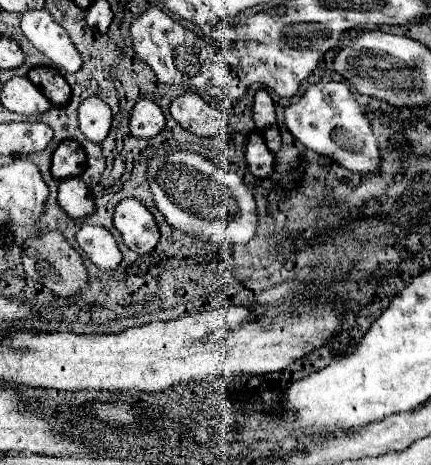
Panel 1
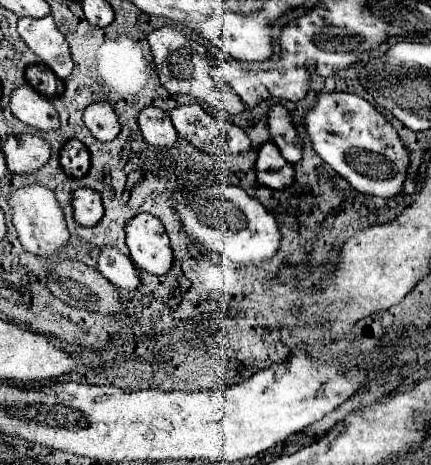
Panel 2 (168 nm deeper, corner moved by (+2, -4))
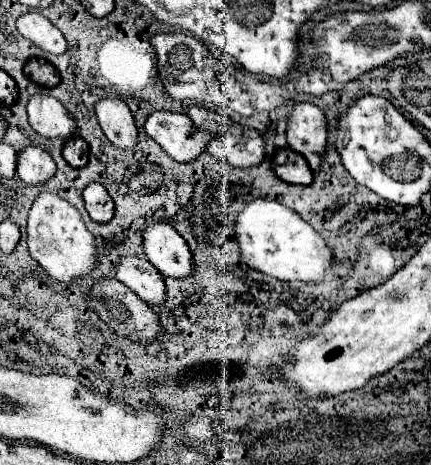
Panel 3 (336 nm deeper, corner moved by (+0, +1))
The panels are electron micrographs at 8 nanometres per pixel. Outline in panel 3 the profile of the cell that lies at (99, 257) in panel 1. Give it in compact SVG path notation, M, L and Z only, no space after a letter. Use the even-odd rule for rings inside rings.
M122 257L116 265L116 279L148 305L162 305L166 301L164 277L146 257Z

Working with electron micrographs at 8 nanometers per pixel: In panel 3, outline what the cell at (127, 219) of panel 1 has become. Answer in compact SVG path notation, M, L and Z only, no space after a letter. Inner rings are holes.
M168 223L144 229L144 253L164 277L184 279L194 273L194 259L186 241Z

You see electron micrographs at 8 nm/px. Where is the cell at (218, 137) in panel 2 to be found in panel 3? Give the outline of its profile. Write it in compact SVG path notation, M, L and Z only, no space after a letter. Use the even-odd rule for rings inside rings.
M190 107L188 109L188 117L192 117L194 125L202 131L208 131L212 135L210 139L210 145L208 145L208 153L214 155L216 159L232 165L232 167L238 167L238 169L248 169L248 167L254 167L254 165L260 165L266 157L266 145L264 145L264 139L262 135L256 131L256 129L250 129L250 127L244 127L216 111L208 111L208 109L200 109L200 107Z

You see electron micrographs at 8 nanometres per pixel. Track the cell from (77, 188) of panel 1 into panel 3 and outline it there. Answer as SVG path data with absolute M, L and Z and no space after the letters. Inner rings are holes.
M90 183L84 191L84 203L90 217L98 223L108 223L114 217L114 201L100 183Z

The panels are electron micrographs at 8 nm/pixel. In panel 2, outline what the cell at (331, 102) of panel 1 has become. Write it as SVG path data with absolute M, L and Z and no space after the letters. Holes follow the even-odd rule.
M350 92L320 94L314 108L310 108L304 114L304 126L306 126L306 132L310 136L310 142L316 154L326 164L330 164L342 178L346 178L352 184L352 188L356 188L358 192L372 194L372 196L380 196L380 198L392 198L400 192L400 186L408 170L408 150L398 138L396 130L390 126L390 122L370 102Z

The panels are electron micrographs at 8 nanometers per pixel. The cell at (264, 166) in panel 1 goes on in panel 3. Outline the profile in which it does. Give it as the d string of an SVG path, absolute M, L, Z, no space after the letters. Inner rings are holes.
M280 149L280 153L276 153L272 165L274 165L272 167L274 173L286 183L310 185L314 179L310 165L304 161L304 157L300 157L300 153L294 153L292 149Z

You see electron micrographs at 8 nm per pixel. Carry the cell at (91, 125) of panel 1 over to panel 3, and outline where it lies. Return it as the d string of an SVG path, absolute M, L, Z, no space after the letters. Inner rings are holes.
M106 97L96 103L98 123L112 145L118 149L134 149L138 143L138 129L128 105L118 97Z

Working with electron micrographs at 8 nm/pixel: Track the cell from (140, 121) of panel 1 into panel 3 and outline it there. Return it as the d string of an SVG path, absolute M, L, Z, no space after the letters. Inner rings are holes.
M170 111L152 113L144 123L144 131L178 163L194 161L210 141L208 133L196 129L188 115Z

